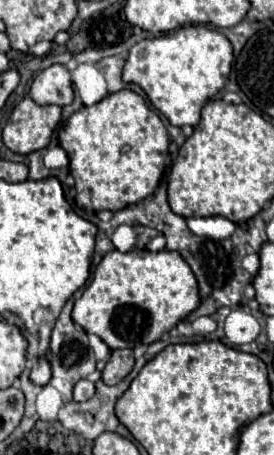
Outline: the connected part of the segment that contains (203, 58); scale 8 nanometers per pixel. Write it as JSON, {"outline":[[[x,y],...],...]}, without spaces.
{"outline":[[[191,24],[159,38],[145,38],[137,42],[125,60],[123,82],[141,86],[151,104],[173,126],[197,126],[203,104],[225,86],[231,62],[233,48],[221,32],[203,24]]]}

